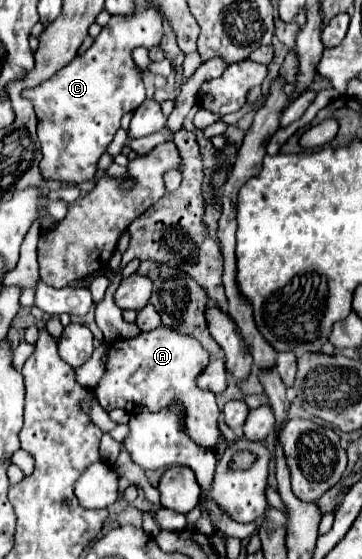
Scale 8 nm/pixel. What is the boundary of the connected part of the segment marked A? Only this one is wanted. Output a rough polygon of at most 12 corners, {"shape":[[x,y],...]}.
{"shape":[[159,327],[109,345],[95,397],[105,411],[179,399],[201,447],[227,443],[197,375],[209,351]]}

